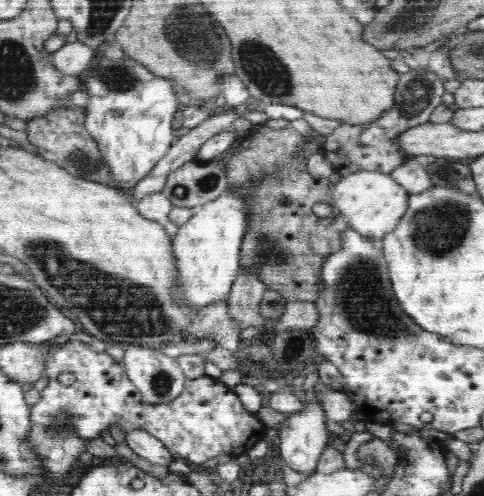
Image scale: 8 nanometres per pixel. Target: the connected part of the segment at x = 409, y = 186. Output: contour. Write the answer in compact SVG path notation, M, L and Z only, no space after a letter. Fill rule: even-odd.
M418 155L408 158L406 162L390 172L390 176L409 193L418 194L433 186L428 173L428 164L434 162L433 156Z

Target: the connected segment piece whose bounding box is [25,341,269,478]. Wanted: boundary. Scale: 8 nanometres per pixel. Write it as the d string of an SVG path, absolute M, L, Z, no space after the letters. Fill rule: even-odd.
M78 341L62 346L49 345L44 347L48 384L39 401L30 406L32 426L25 441L32 446L40 468L46 464L52 478L62 478L72 468L78 454L87 450L88 442L98 441L98 436L110 428L112 422L130 433L142 430L152 434L170 452L186 458L188 464L202 464L220 454L232 457L245 454L256 442L264 441L269 429L258 420L256 413L243 407L232 388L207 375L188 379L184 390L174 401L152 404L144 401L142 393L128 379L125 366L116 360L112 362L107 353L96 354L88 344ZM63 373L72 373L76 377L75 382L69 386L60 383L58 376Z

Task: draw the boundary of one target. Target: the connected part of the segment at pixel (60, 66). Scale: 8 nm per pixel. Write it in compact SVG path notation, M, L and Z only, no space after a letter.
M75 41L66 43L51 54L51 65L61 74L82 75L93 66L98 55L85 44Z

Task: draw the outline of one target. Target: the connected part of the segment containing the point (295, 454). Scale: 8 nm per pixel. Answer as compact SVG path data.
M310 402L306 404L306 410L303 409L301 404L301 410L292 412L290 420L284 422L282 426L278 426L280 430L280 457L283 461L292 469L306 474L311 477L318 466L318 460L320 460L320 454L322 450L326 449L326 440L328 440L328 432L326 432L326 426L324 426L324 414L322 412L322 402Z

